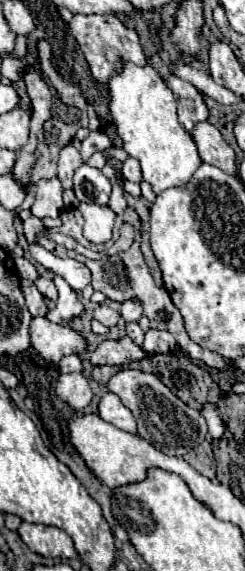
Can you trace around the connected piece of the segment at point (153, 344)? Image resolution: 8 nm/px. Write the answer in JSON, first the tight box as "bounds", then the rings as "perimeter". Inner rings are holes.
{"bounds":[142,330,176,354],"perimeter":[[[148,330],[146,332],[146,340],[142,350],[148,354],[166,354],[166,352],[174,352],[176,348],[176,340],[172,338],[170,332],[164,330]]]}

